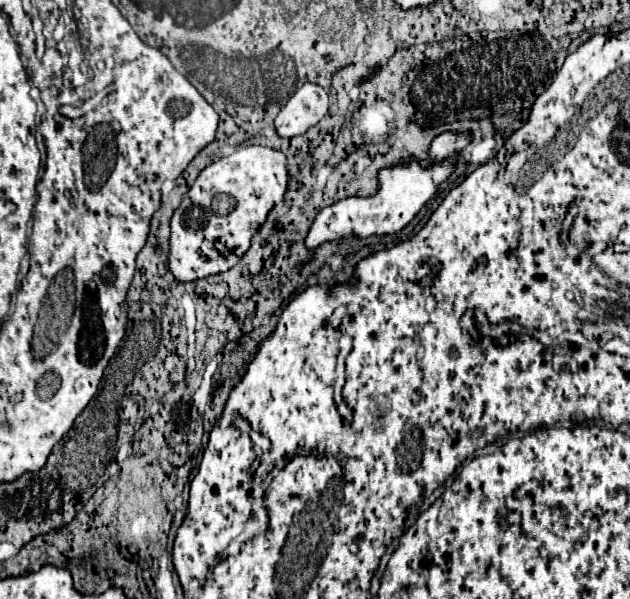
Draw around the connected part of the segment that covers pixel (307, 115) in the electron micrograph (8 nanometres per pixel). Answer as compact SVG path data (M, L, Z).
M315 83L299 87L281 113L275 117L275 131L279 137L291 139L303 135L307 129L317 125L327 113L327 93Z

